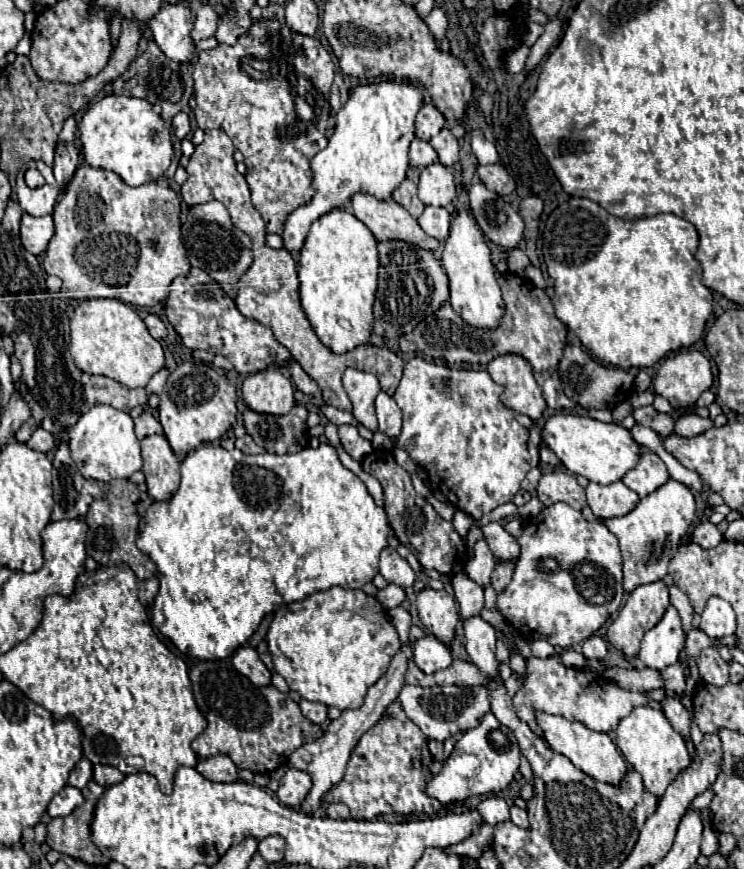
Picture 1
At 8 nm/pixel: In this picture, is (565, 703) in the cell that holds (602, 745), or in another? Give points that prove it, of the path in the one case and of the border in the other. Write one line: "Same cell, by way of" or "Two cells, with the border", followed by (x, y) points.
Two cells, with the border (543, 736), (542, 728), (539, 728), (536, 717), (539, 712), (559, 715), (568, 719), (568, 721), (579, 721), (592, 731), (608, 734)

